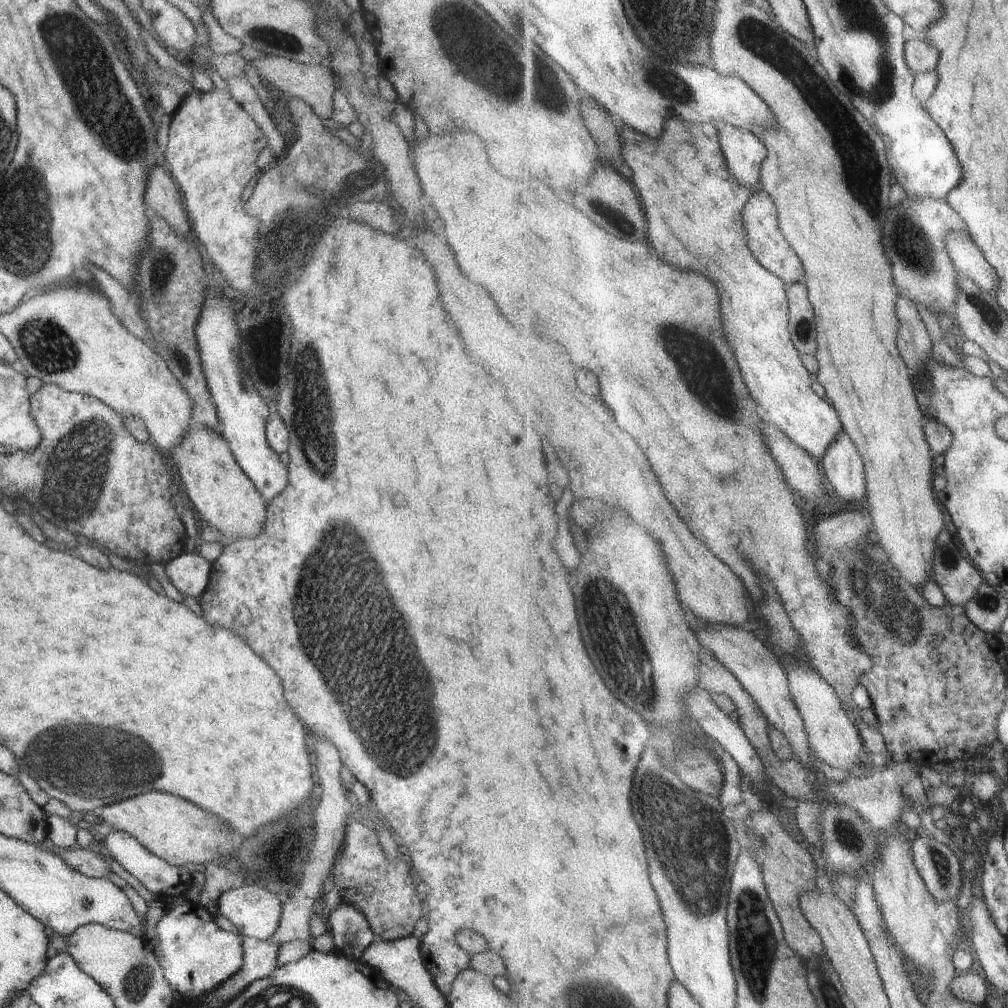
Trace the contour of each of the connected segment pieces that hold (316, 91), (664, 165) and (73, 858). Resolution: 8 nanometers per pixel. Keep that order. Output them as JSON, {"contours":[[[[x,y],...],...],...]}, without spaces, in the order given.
{"contours":[[[[270,55],[256,57],[249,63],[255,67],[261,80],[273,91],[280,91],[286,95],[298,97],[300,100],[307,102],[312,107],[312,110],[320,118],[324,118],[324,120],[332,118],[333,96],[336,89],[339,88],[339,84],[336,82],[334,72],[330,70],[328,63],[307,65]]],[[[668,122],[666,134],[658,140],[644,138],[642,132],[632,128],[624,130],[626,148],[624,154],[628,164],[634,168],[636,184],[644,198],[648,210],[650,236],[658,250],[658,256],[680,266],[700,270],[712,276],[724,296],[724,320],[728,338],[732,336],[740,366],[756,400],[766,408],[772,420],[804,450],[810,450],[816,458],[824,458],[828,446],[836,442],[836,436],[844,430],[840,414],[822,400],[812,388],[812,374],[804,366],[796,344],[790,334],[790,302],[784,280],[766,270],[752,254],[748,236],[744,230],[742,212],[752,198],[752,190],[742,186],[736,176],[732,176],[724,150],[720,146],[718,128],[712,124],[692,124],[692,122]]],[[[48,837],[37,844],[44,850],[54,852],[56,856],[60,856],[60,860],[64,860],[72,870],[76,870],[80,874],[92,878],[106,878],[110,874],[109,863],[100,858],[94,851],[87,848],[76,846],[72,849],[66,849],[52,844]]]]}

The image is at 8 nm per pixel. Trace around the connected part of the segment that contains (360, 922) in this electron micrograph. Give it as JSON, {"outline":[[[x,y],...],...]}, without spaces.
{"outline":[[[342,902],[331,911],[328,918],[335,944],[335,952],[359,961],[364,950],[376,936],[370,930],[366,916],[352,904]]]}

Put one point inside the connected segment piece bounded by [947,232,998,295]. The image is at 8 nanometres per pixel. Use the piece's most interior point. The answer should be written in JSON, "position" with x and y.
{"position":[970,260]}

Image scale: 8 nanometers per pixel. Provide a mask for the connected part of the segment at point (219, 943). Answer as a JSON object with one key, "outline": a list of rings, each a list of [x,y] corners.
{"outline":[[[202,901],[170,904],[166,914],[156,922],[158,944],[153,954],[160,964],[176,998],[176,1006],[196,1004],[202,994],[216,990],[234,976],[243,965],[242,937],[220,928]]]}

